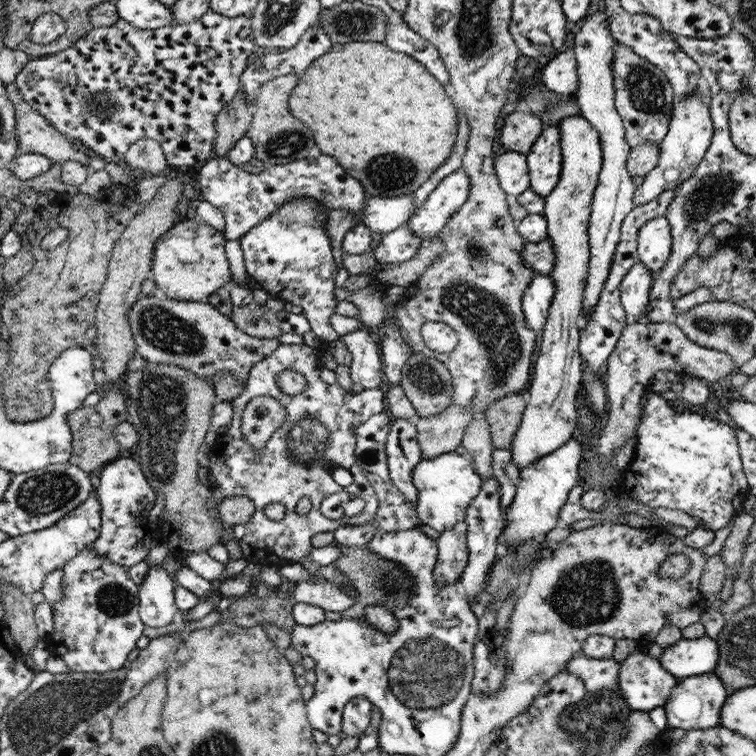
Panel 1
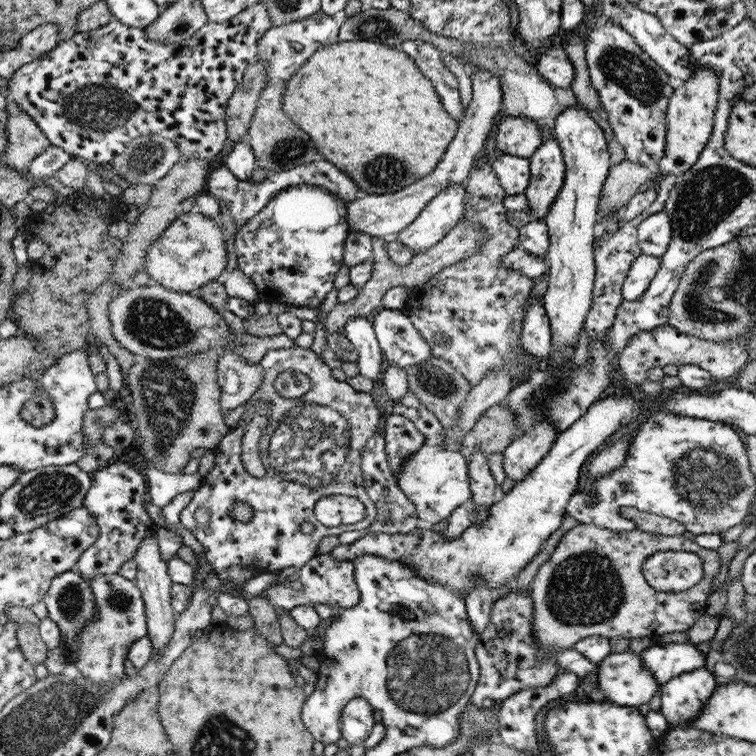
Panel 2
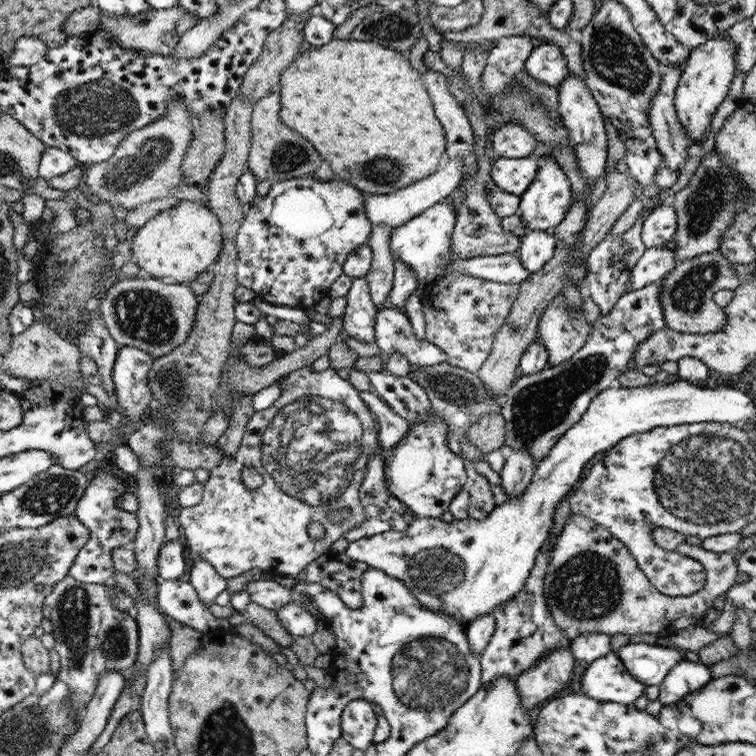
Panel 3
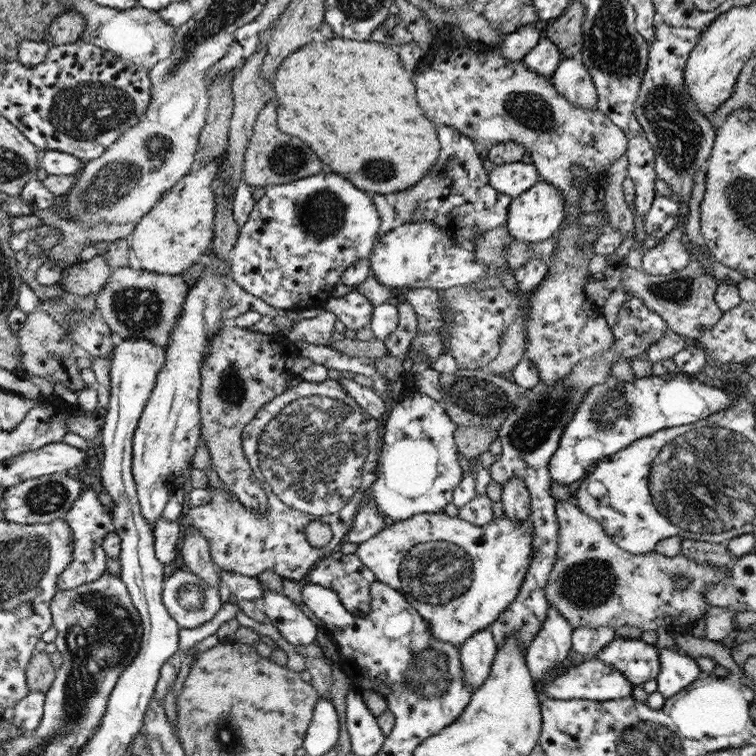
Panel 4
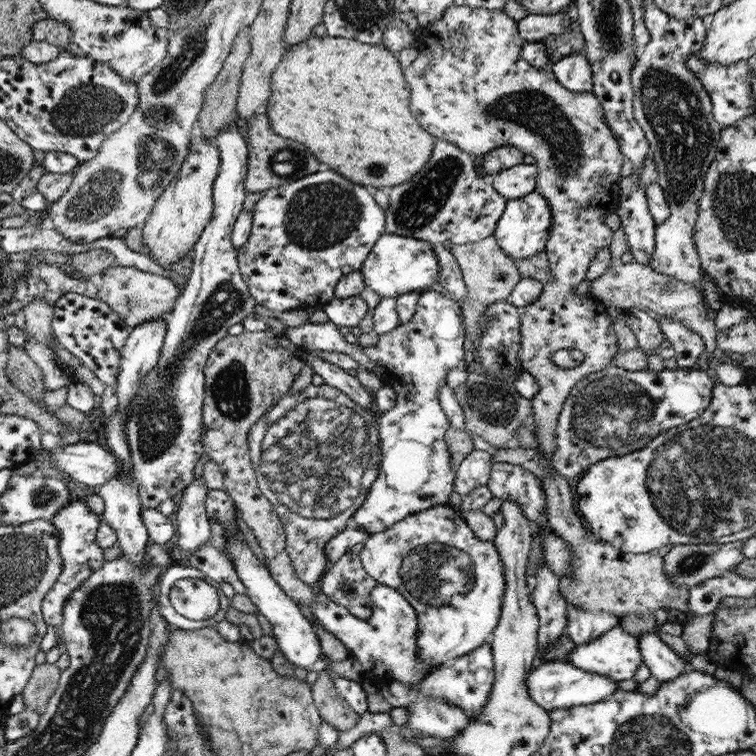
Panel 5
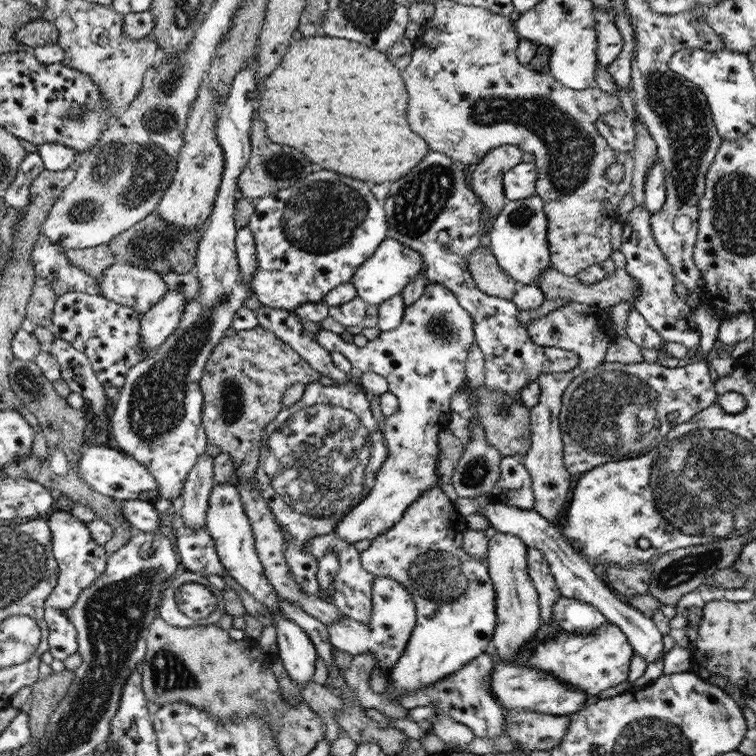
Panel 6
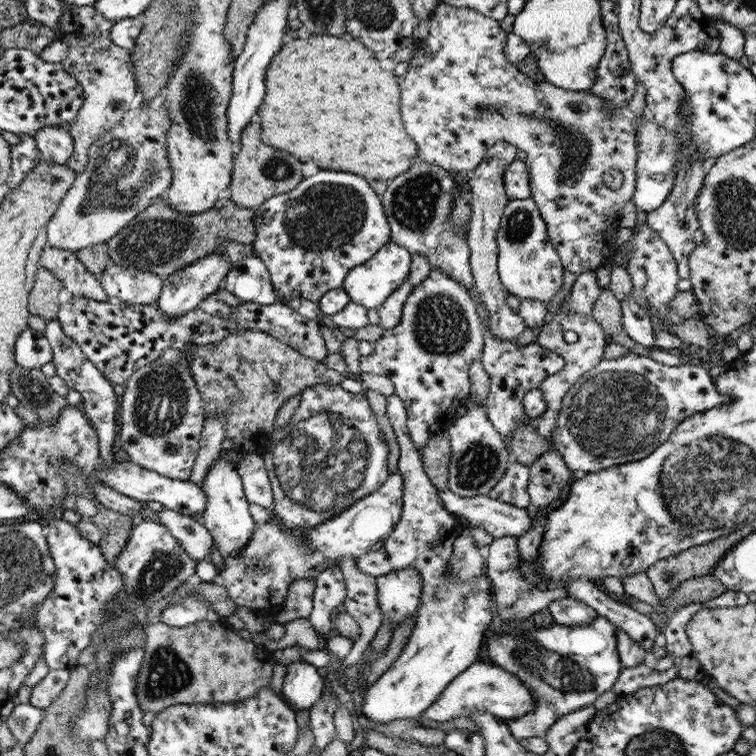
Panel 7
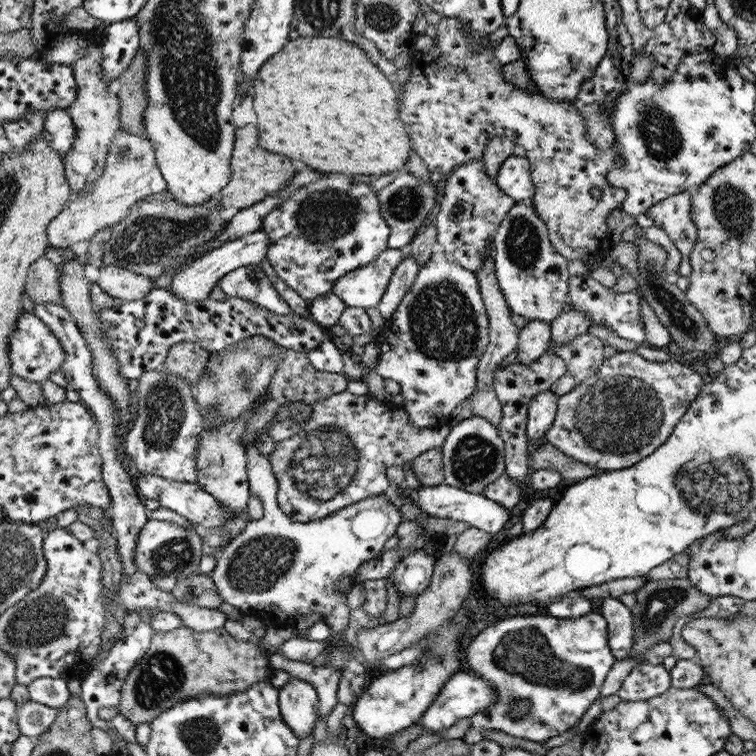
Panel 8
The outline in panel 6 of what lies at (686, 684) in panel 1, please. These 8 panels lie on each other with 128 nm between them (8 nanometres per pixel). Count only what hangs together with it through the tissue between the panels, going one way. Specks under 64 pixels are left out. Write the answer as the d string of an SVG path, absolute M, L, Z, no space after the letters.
M490 501L477 512L486 517L489 526L495 528L498 534L518 536L526 546L541 550L561 595L591 604L602 612L608 623L620 628L620 631L628 638L634 653L638 654L647 665L665 655L663 636L655 627L653 618L645 616L632 605L620 601L614 591L600 578L595 565L589 563L585 556L582 556L581 552L562 536L561 530L540 516L536 510L524 510Z

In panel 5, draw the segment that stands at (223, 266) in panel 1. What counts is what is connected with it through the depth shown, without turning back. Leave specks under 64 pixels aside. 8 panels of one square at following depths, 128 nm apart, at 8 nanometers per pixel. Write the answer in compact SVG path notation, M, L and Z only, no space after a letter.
M206 137L192 140L191 152L184 162L182 170L175 181L160 195L158 203L143 228L143 241L149 248L146 255L162 268L170 269L171 264L178 263L184 255L192 252L203 232L214 218L215 180L222 170L222 154L218 146Z

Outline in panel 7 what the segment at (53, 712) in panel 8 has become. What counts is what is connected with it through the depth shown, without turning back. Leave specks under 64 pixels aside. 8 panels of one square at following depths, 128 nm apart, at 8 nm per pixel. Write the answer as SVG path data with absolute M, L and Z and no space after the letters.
M18 704L9 714L5 723L14 735L14 738L25 745L34 736L39 724L43 721L45 712L35 708L32 704Z

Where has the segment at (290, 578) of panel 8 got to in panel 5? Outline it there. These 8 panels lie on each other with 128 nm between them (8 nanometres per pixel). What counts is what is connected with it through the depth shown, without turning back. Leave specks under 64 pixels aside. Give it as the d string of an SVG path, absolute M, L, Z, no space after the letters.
M438 288L423 290L419 296L415 313L410 322L400 325L399 329L386 335L379 335L374 346L363 347L358 343L348 343L344 335L338 331L333 322L307 322L300 327L289 327L285 330L287 336L296 345L305 350L323 350L343 352L351 356L364 369L379 374L385 384L396 392L396 404L383 412L377 420L377 433L380 435L379 473L372 483L370 490L360 508L353 514L352 520L370 534L382 532L394 523L399 523L407 516L432 508L433 506L449 503L450 493L454 492L455 469L451 465L450 451L445 441L445 434L451 424L438 401L438 390L447 382L447 374L453 368L469 368L465 316L463 308L454 299L443 296Z

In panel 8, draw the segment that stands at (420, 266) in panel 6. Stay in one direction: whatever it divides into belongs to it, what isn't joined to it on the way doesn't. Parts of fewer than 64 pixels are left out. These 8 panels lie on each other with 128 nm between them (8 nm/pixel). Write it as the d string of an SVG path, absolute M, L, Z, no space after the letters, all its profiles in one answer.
M387 248L370 264L342 276L331 292L347 307L369 309L383 298L395 268L405 259L407 250Z

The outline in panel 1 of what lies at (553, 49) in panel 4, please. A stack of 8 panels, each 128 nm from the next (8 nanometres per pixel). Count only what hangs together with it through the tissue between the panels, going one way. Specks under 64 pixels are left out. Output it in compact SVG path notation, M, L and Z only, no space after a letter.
M600 3L584 19L584 24L576 33L574 50L554 55L539 71L539 85L546 92L556 92L564 96L575 95L579 112L599 132L602 145L602 169L598 175L596 191L590 200L588 217L589 269L584 285L583 312L587 320L591 308L597 303L608 278L616 245L621 237L621 225L634 208L633 196L636 187L628 173L628 156L631 147L626 143L624 122L615 107L614 77L611 64L618 43L608 30L607 14Z

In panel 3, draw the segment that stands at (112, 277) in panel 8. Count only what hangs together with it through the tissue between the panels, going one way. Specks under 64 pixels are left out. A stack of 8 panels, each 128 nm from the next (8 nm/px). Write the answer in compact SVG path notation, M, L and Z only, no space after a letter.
M125 278L114 282L99 304L101 318L119 347L133 346L155 358L187 342L198 318L199 299L189 285L156 278Z

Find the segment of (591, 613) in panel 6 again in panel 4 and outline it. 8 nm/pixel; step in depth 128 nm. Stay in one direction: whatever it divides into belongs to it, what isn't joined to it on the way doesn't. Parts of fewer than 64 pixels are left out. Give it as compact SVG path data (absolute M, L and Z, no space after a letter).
M607 626L576 628L572 632L571 648L584 658L592 659L602 648L606 648L615 637L615 630Z

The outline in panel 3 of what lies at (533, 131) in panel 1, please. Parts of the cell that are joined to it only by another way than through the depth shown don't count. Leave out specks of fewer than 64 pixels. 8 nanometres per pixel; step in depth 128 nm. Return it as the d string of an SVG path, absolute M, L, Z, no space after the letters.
M515 122L500 126L493 134L492 142L496 154L508 159L528 158L538 145L531 132Z

